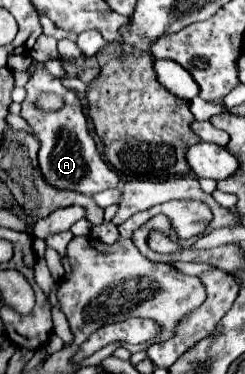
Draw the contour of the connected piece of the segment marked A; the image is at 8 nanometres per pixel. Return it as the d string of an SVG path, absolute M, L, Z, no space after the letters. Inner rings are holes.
M35 62L35 72L33 72L31 80L27 82L25 90L27 90L27 96L21 104L21 116L35 130L35 134L41 142L37 158L39 158L39 170L41 170L45 182L51 184L53 188L59 188L59 190L73 190L73 192L81 192L81 194L89 194L89 196L93 196L101 190L115 188L119 184L119 176L113 168L109 168L101 160L97 146L89 134L89 126L87 126L87 118L83 114L83 108L79 112L81 102L75 96L75 92L65 88L61 84L61 80L51 76L43 62ZM41 92L61 94L67 100L67 106L59 112L37 112L33 102Z

